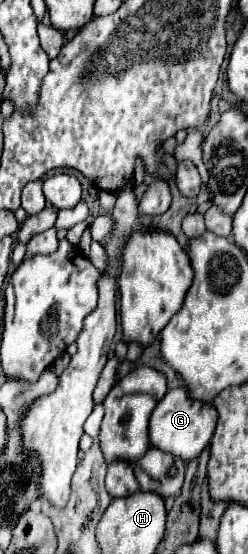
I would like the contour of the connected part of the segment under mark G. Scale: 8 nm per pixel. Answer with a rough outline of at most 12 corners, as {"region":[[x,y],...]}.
{"region":[[172,388],[150,416],[150,444],[182,460],[208,446],[210,402]]}

